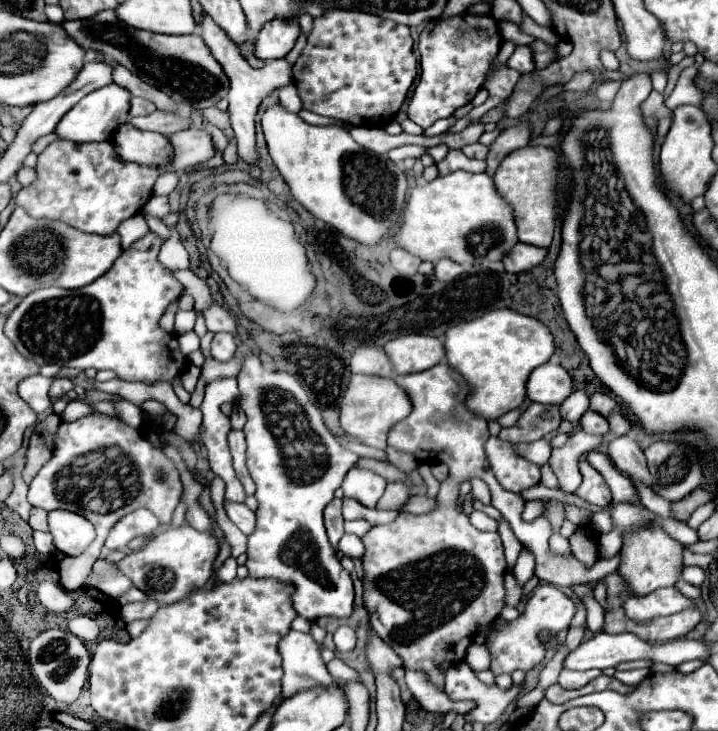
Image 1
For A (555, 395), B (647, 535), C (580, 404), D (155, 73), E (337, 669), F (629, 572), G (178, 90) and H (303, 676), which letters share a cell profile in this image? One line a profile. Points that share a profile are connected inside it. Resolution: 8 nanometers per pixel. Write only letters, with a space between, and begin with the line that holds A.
A
B F
C
D G
E
H

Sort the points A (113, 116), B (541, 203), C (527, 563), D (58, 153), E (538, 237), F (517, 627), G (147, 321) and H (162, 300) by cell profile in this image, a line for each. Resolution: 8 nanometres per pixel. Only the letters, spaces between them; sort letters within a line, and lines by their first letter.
A
B E
C
D
F
G H

